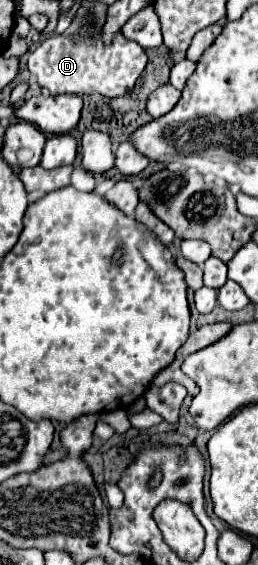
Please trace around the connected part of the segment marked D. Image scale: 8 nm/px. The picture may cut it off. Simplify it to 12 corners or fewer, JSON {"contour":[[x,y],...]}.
{"contour":[[96,23],[48,37],[28,59],[56,95],[126,95],[146,67],[144,49]]}

